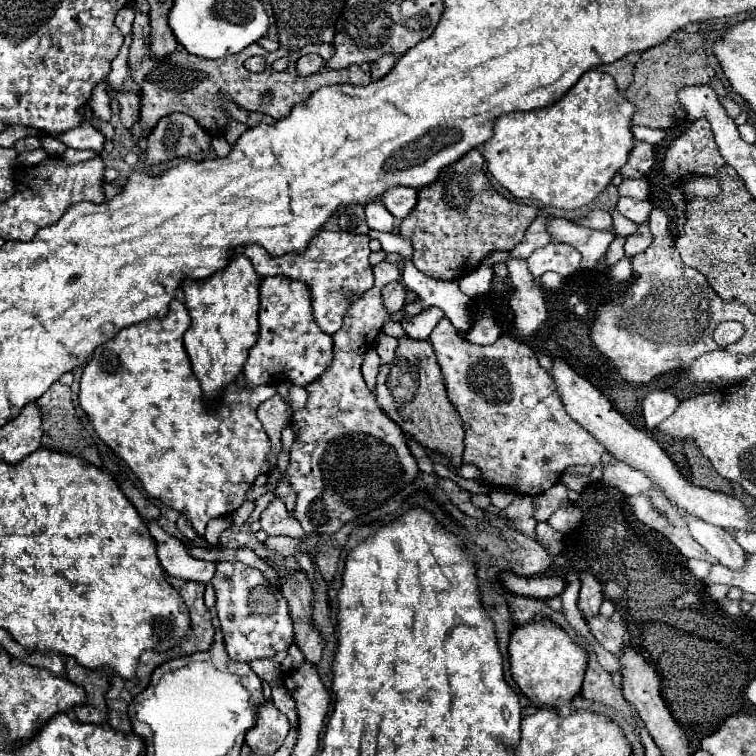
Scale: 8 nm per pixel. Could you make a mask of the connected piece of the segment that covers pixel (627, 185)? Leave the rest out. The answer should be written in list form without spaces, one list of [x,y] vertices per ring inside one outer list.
[[[623,179],[623,183],[617,187],[619,195],[635,197],[635,199],[647,199],[649,185],[645,179]]]

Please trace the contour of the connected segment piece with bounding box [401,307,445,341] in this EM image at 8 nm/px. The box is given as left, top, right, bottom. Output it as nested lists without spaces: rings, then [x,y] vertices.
[[[433,307],[433,309],[425,309],[421,315],[401,323],[403,329],[407,331],[407,335],[411,339],[419,339],[419,341],[427,341],[433,327],[441,321],[441,317],[445,317],[445,313],[439,309],[439,307]]]

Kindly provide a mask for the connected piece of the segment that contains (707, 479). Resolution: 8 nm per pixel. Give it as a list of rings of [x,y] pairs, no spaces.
[[[685,441],[683,443],[689,467],[691,467],[691,475],[693,475],[693,483],[711,491],[721,491],[721,493],[729,493],[733,495],[733,487],[727,479],[723,479],[713,467],[711,463],[699,453],[697,445],[693,441]]]

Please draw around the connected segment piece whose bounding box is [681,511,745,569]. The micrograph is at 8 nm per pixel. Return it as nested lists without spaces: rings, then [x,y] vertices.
[[[683,513],[683,519],[689,525],[691,535],[707,549],[709,555],[713,555],[721,565],[729,569],[741,569],[745,563],[745,551],[739,547],[739,543],[721,527],[713,527],[711,523],[705,523],[697,517],[691,517]]]

